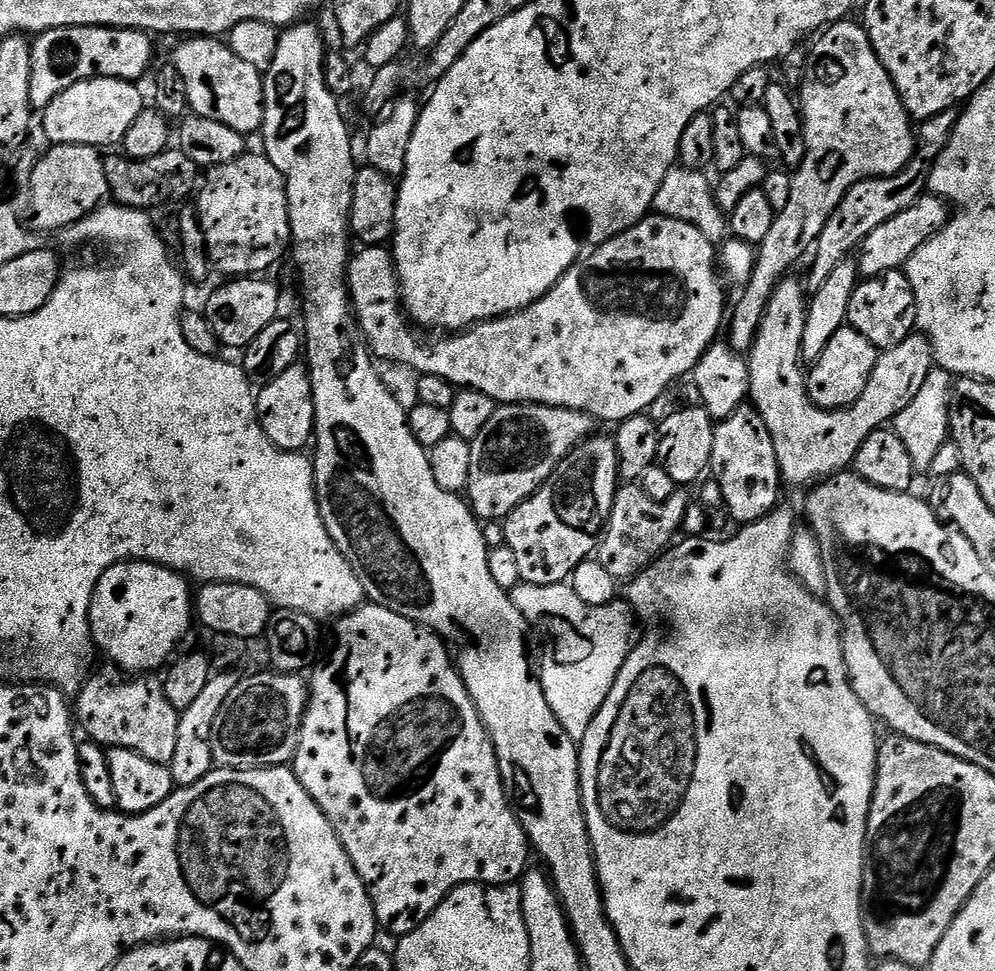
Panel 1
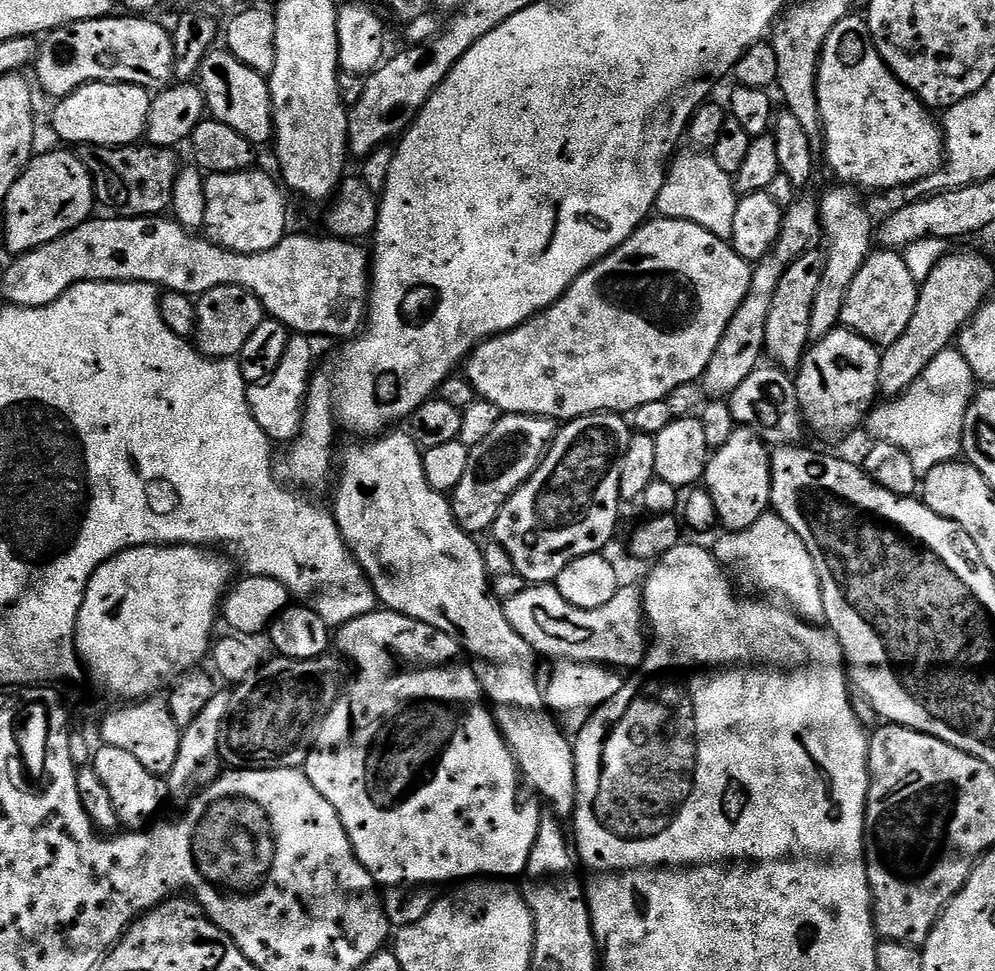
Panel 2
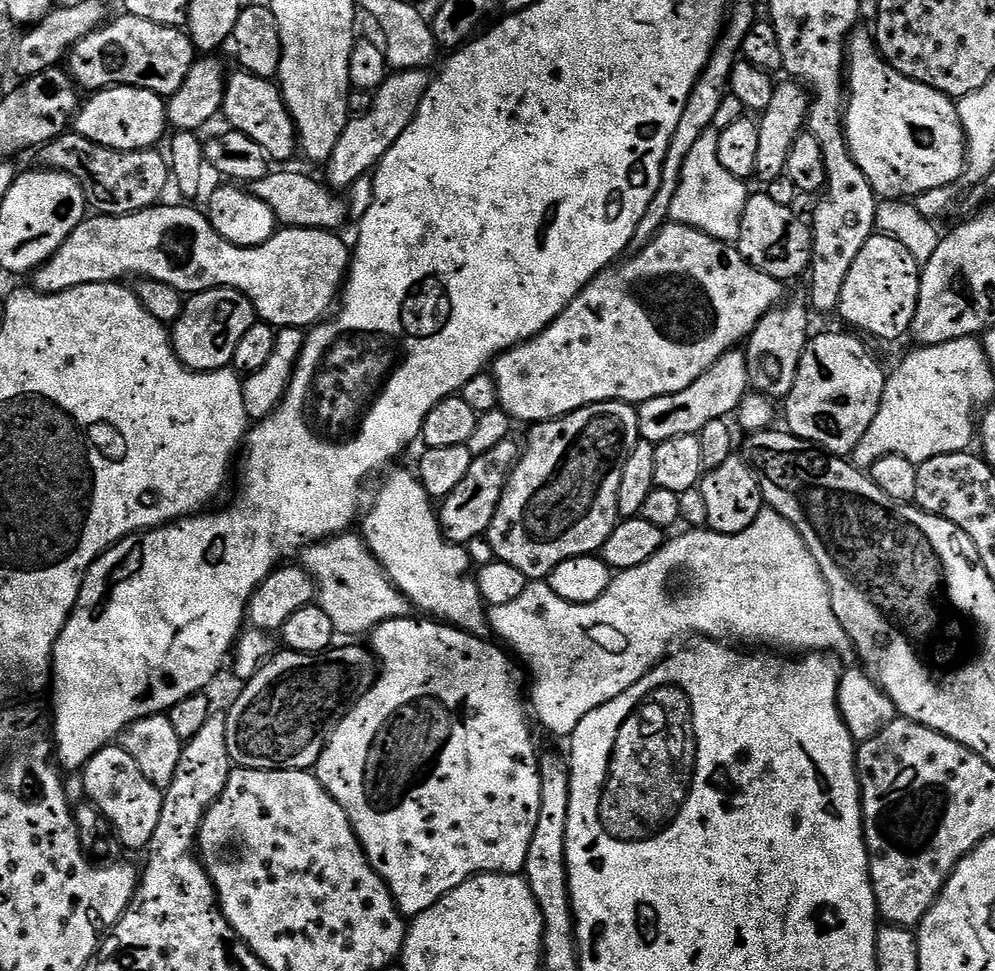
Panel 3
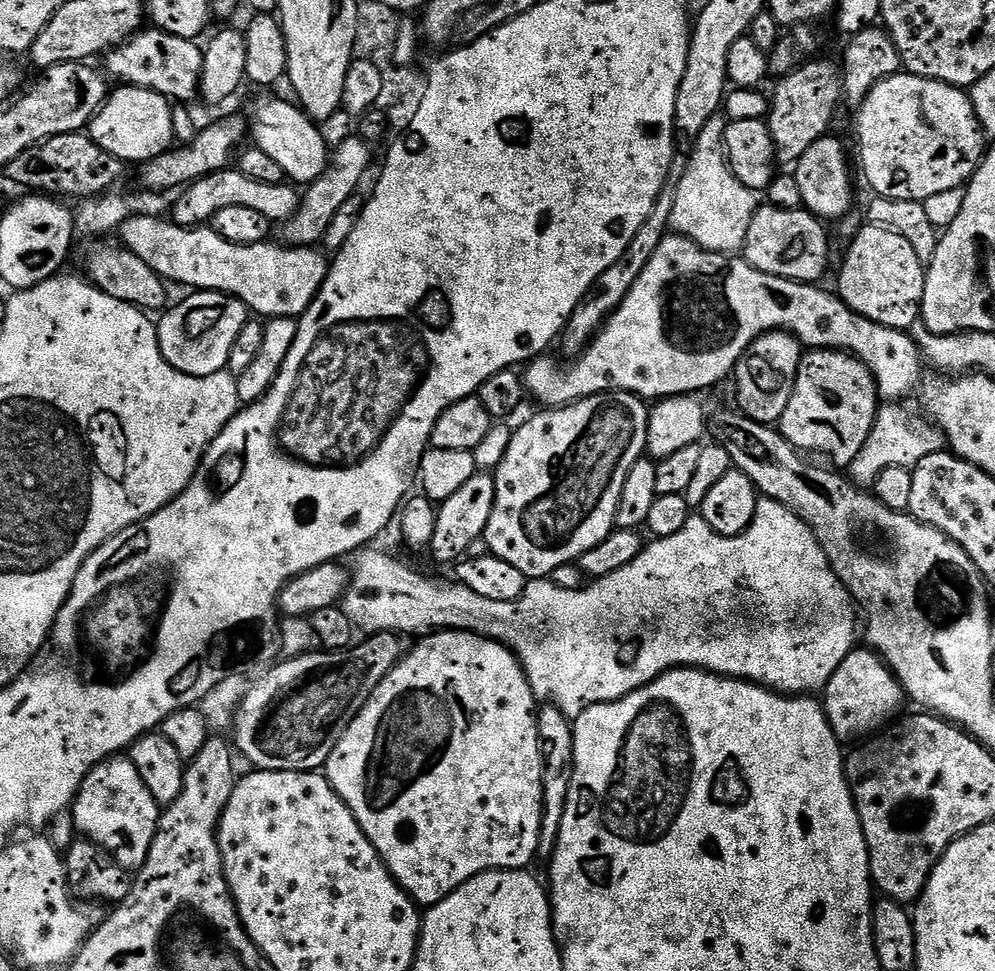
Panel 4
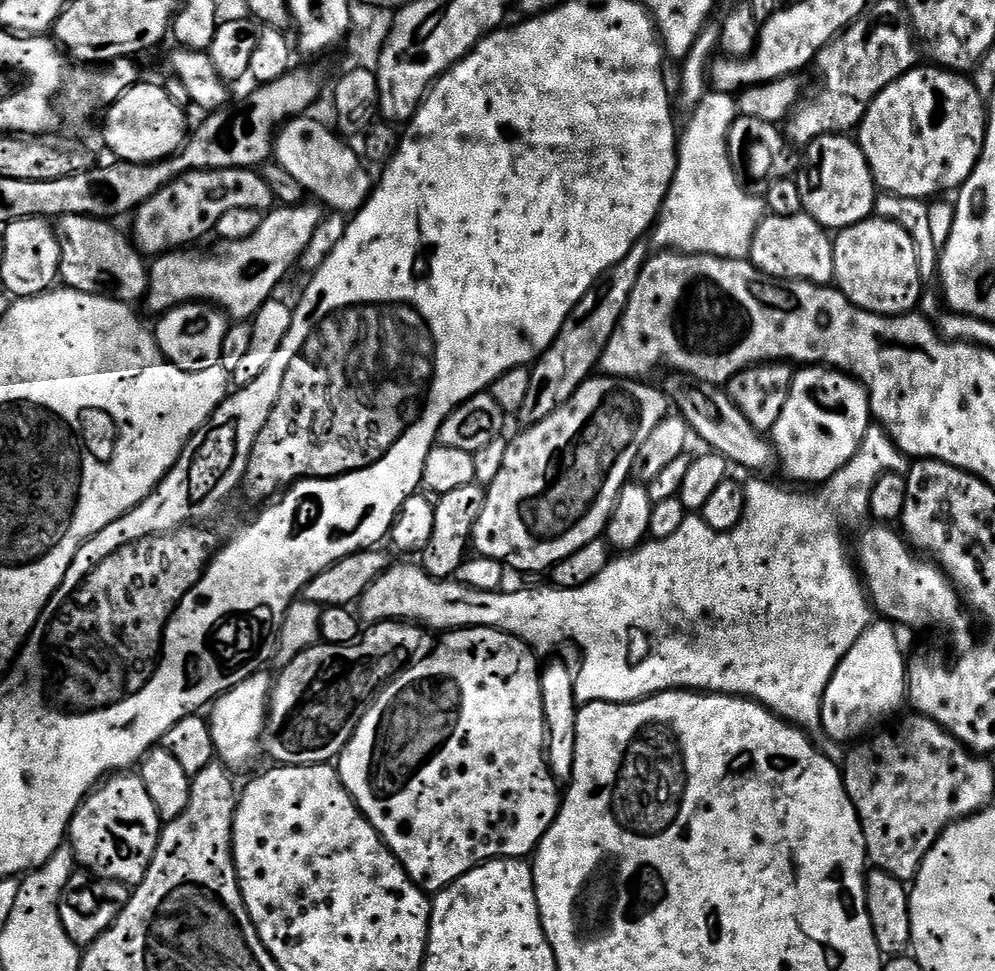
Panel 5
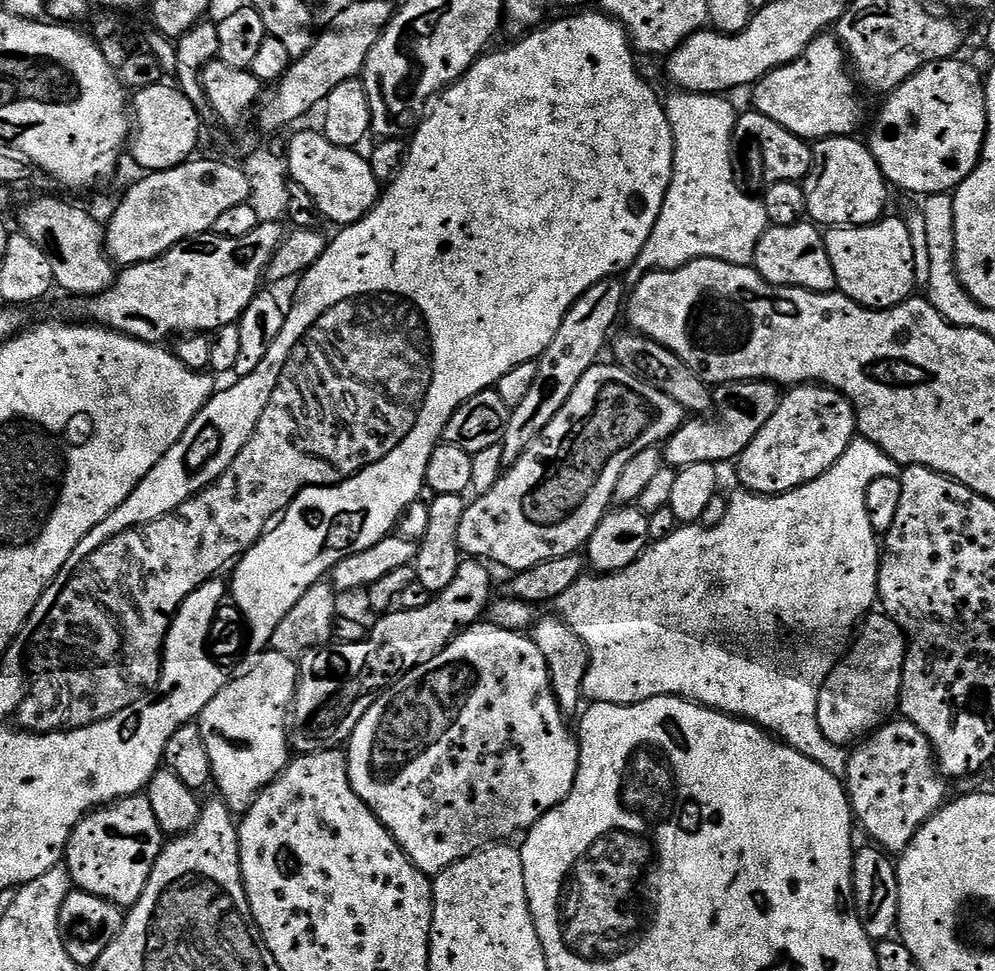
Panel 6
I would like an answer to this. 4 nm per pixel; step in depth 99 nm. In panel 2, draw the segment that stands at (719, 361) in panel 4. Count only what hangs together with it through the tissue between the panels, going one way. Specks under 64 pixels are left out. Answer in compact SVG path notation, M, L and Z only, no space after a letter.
M652 218L640 225L622 246L618 246L610 254L606 254L594 266L590 266L571 284L555 302L537 316L530 317L524 324L503 332L501 336L491 336L482 340L466 361L466 375L474 386L477 397L494 402L501 413L530 414L531 416L547 416L550 420L567 422L589 416L595 412L619 412L631 414L638 406L646 406L646 402L667 401L668 395L675 388L684 388L703 377L710 358L714 358L714 350L718 350L718 342L722 342L722 334L726 334L726 326L730 326L730 318L734 318L734 310L742 306L742 298L750 290L750 278L753 265L734 251L731 243L685 220L665 220Z

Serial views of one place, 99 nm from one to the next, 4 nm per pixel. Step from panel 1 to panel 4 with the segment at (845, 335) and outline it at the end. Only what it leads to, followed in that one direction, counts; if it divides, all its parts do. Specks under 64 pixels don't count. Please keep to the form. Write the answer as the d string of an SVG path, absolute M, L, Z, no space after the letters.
M830 348L808 350L803 353L794 394L778 431L805 453L821 452L833 460L833 465L848 466L874 426L877 407L876 380L861 360Z

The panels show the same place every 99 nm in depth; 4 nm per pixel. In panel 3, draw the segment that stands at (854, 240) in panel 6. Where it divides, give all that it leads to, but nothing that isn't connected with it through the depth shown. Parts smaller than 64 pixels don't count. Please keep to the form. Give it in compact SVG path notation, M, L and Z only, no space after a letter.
M872 235L866 246L862 246L858 258L854 258L850 274L846 274L838 316L849 324L849 329L865 337L877 336L880 340L907 337L918 306L921 271L922 265L916 261L914 254L910 254L910 250L906 250L906 246L902 246L902 242L898 242L898 238Z

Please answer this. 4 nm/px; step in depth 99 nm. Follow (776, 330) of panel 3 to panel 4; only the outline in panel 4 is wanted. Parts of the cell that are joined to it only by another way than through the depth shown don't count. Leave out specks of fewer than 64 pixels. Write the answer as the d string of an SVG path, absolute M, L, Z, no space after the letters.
M764 332L742 354L734 369L736 404L749 420L769 426L779 425L794 394L802 359L802 345L790 332Z

